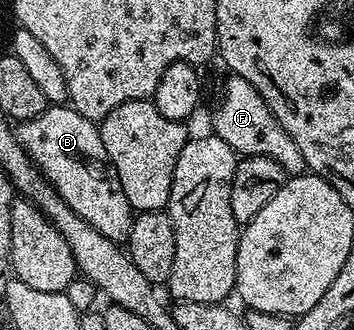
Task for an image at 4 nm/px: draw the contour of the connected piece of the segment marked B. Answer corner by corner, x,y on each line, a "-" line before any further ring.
56,103
44,109
42,115
23,122
18,136
41,175
55,187
74,215
80,215
106,239
120,243
127,238
134,210
122,191
122,183
118,183
114,167
108,162
97,122
86,119
67,104

